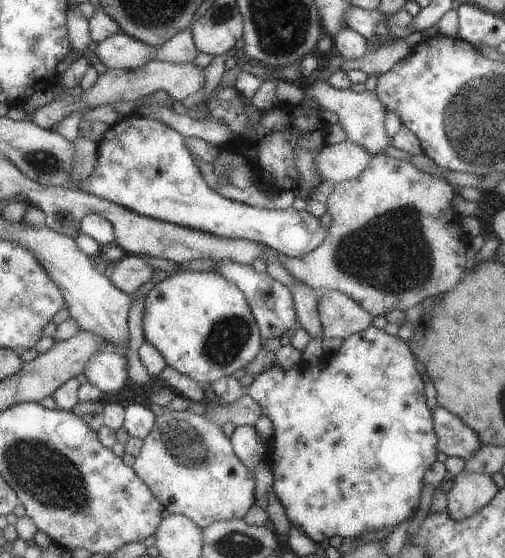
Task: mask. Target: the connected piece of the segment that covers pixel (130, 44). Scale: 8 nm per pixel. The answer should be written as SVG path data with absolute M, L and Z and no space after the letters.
M126 33L116 34L97 44L94 58L110 70L138 69L157 57L154 45Z

